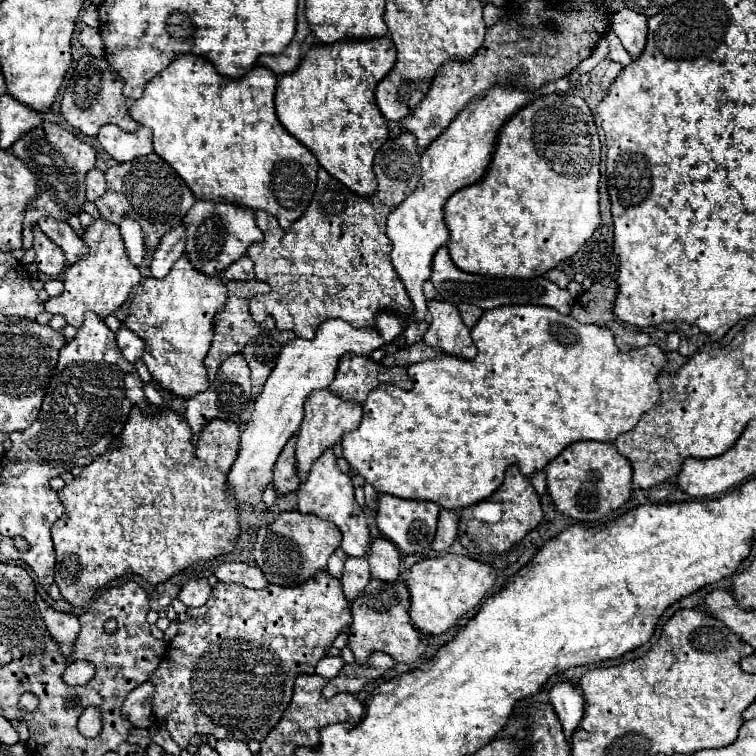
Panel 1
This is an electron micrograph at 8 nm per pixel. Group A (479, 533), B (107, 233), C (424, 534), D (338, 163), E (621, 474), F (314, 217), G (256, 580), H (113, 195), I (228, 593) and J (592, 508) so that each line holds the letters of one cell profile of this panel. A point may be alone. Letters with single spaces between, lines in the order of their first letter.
A
B
C
D
E J
F
G
H
I

